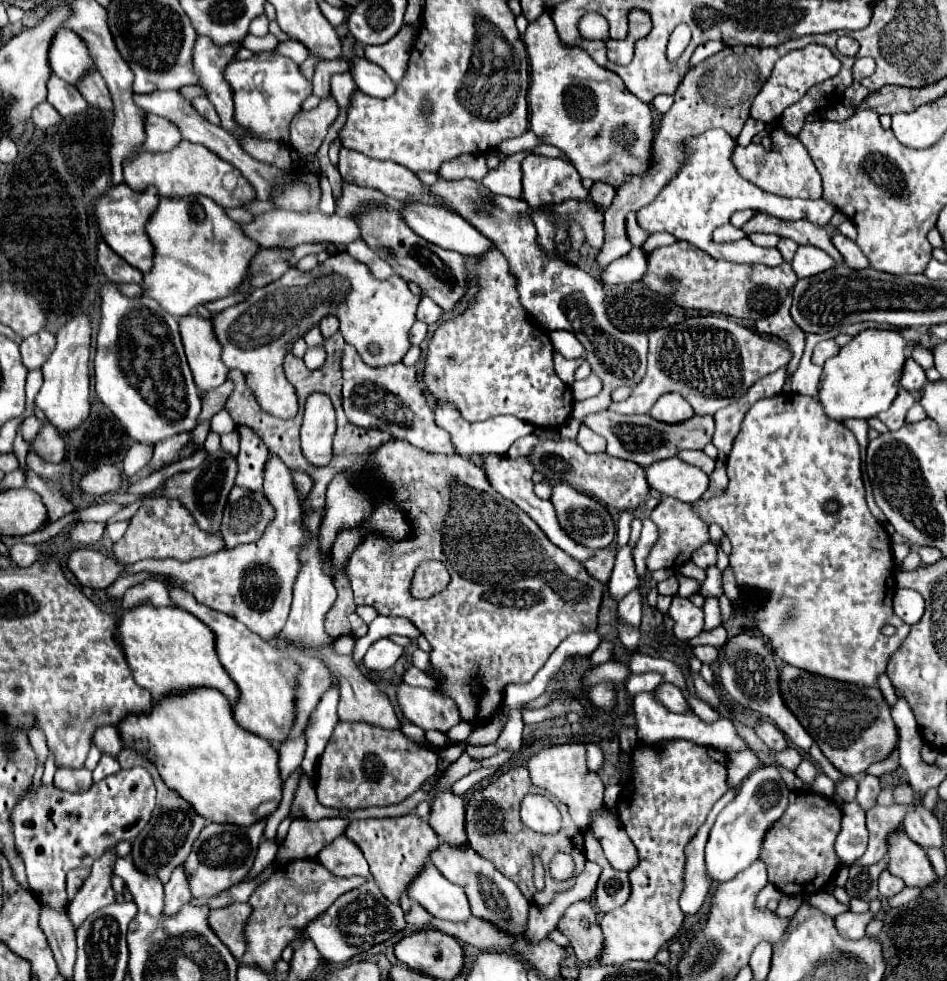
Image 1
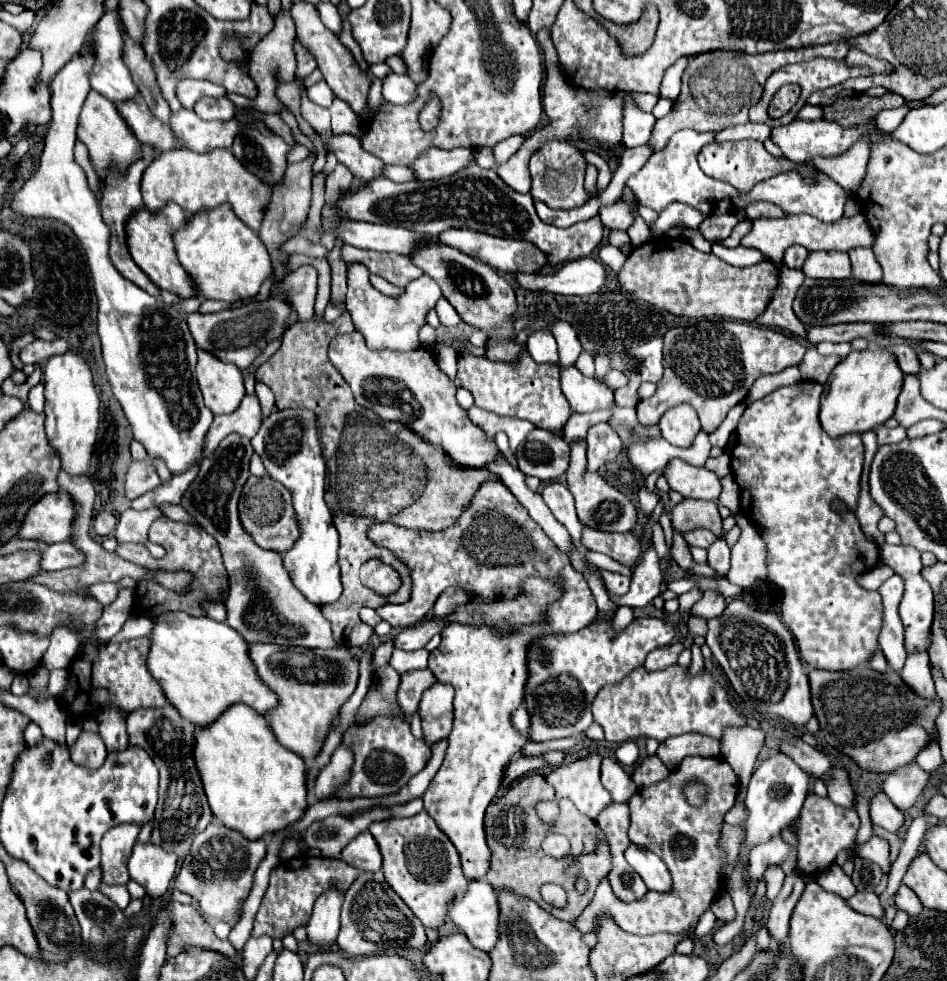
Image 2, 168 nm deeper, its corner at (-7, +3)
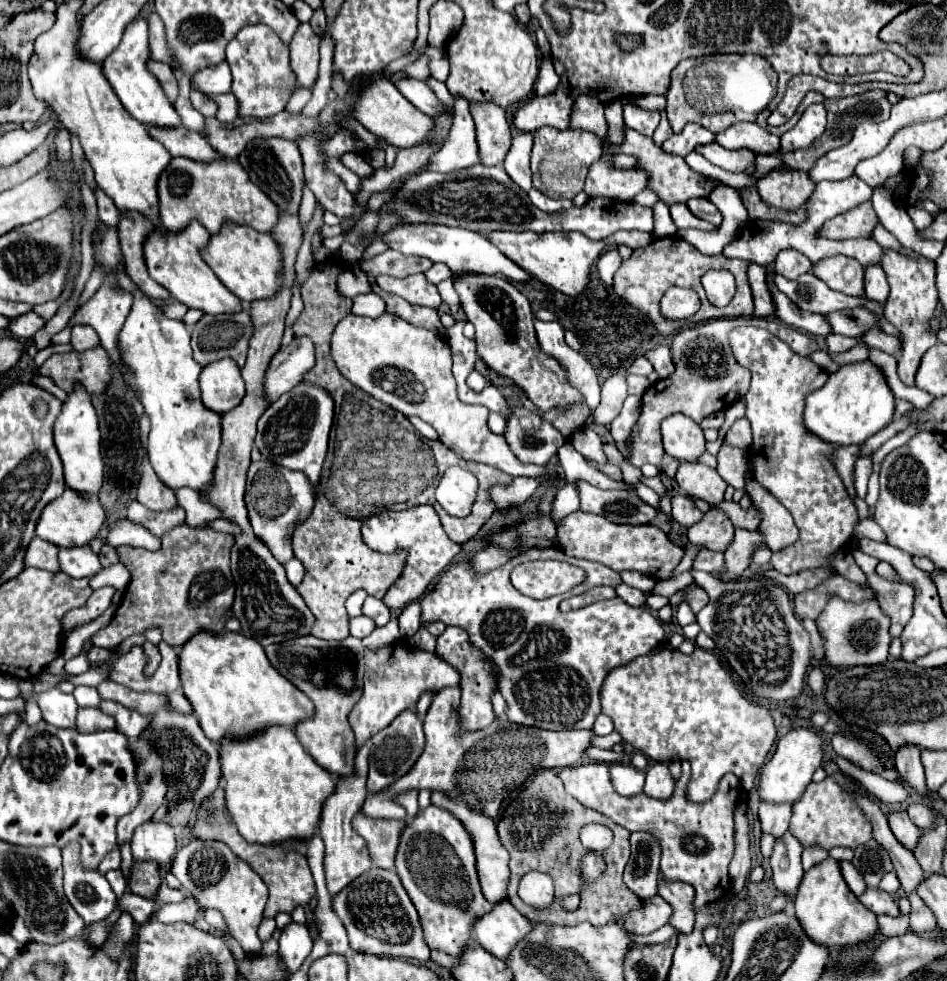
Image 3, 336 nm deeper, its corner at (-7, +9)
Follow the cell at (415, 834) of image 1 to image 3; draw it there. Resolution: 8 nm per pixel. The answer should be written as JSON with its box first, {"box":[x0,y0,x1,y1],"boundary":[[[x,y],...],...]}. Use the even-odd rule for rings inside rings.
{"box":[396,806,492,958],"boundary":[[[438,806],[420,810],[406,824],[404,834],[400,834],[400,846],[396,850],[396,874],[400,876],[402,886],[420,914],[430,948],[444,950],[454,958],[460,956],[462,946],[470,942],[472,922],[492,908],[492,904],[480,892],[474,848],[464,826],[456,822],[450,812]]]}

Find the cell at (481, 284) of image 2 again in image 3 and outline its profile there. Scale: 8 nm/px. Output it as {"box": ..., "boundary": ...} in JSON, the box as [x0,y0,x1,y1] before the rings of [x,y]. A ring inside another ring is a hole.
{"box":[452,274,584,408],"boundary":[[[460,274],[452,276],[454,290],[460,296],[462,310],[466,318],[476,328],[476,346],[478,356],[492,366],[498,374],[504,374],[512,382],[516,382],[528,398],[540,408],[564,408],[572,402],[584,402],[582,394],[574,390],[568,380],[564,368],[548,354],[544,354],[536,344],[536,332],[532,326],[532,310],[530,302],[522,292],[516,290],[512,282],[500,276],[486,276],[486,274]]]}

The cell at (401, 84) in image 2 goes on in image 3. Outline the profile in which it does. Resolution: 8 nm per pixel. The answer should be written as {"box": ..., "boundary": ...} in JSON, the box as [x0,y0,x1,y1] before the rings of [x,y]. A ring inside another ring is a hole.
{"box":[396,78,442,116],"boundary":[[[400,78],[400,80],[396,80],[396,88],[400,90],[400,94],[404,94],[404,98],[408,98],[408,102],[412,102],[418,110],[422,110],[428,116],[442,110],[434,92],[422,80]]]}

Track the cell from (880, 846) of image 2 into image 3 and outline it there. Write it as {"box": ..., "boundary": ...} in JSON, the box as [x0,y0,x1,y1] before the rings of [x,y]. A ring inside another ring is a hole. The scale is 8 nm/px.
{"box":[878,872,900,894],"boundary":[[[888,872],[884,878],[882,878],[882,882],[880,882],[880,886],[878,886],[880,890],[884,890],[884,892],[890,892],[890,894],[894,894],[898,888],[900,888],[900,882],[898,882],[898,878],[896,878],[896,874],[894,872]]]}

